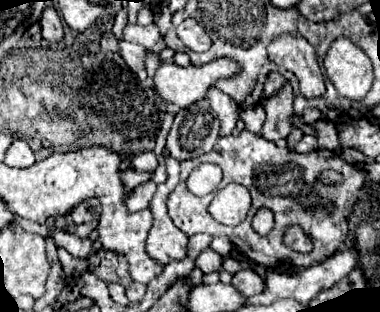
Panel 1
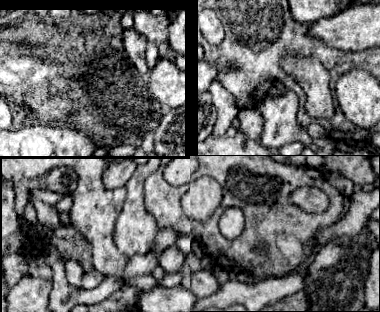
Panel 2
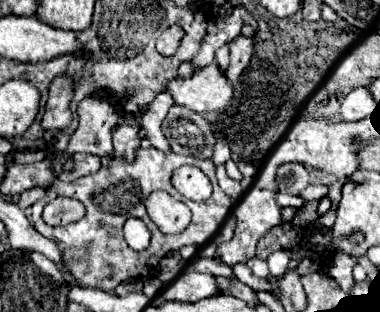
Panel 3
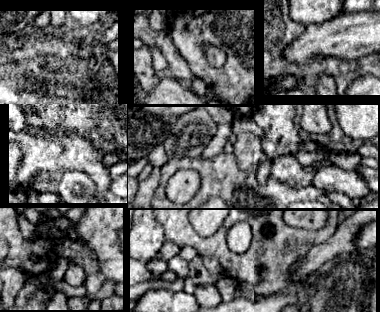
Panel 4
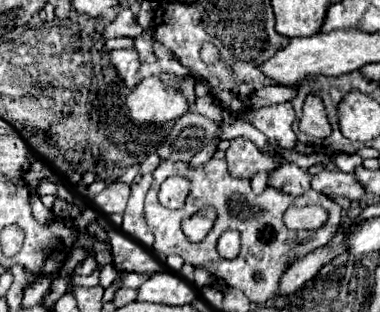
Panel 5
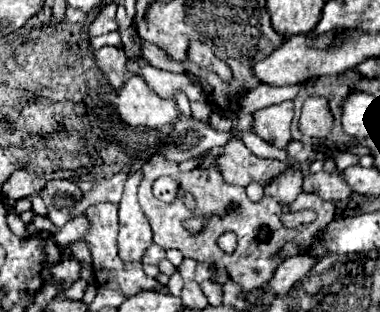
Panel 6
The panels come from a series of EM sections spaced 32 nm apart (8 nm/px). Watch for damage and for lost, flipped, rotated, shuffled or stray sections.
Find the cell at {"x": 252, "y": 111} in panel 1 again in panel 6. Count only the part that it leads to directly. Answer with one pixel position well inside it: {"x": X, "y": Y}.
{"x": 239, "y": 167}

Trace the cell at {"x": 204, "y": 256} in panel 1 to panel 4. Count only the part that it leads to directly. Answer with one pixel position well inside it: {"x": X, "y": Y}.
{"x": 178, "y": 266}

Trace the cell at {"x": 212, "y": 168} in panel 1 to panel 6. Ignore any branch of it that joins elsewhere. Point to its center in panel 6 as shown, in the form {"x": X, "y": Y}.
{"x": 166, "y": 189}

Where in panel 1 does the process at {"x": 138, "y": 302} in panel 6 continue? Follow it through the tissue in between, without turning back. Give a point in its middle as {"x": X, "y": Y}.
{"x": 204, "y": 301}

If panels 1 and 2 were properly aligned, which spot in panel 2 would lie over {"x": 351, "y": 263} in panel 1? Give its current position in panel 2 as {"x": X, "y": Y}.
{"x": 305, "y": 283}

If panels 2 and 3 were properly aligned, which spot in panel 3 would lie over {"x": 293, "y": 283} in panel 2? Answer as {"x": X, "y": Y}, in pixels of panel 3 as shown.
{"x": 76, "y": 293}

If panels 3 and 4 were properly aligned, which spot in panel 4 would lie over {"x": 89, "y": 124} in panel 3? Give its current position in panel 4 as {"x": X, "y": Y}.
{"x": 283, "y": 127}

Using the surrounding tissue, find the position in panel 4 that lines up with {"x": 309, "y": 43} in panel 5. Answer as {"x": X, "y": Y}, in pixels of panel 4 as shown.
{"x": 323, "y": 29}

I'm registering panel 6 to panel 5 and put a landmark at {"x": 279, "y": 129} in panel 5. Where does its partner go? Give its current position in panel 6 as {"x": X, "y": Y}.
{"x": 275, "y": 132}

